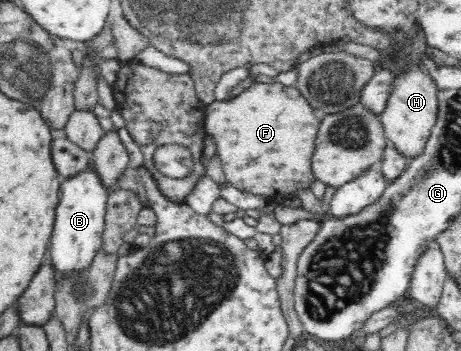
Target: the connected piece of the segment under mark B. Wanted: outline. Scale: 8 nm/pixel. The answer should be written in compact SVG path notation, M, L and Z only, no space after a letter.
M91 159L81 171L61 181L58 191L59 203L55 208L53 231L47 254L58 276L62 276L77 270L83 271L92 262L96 252L102 249L106 203L110 190L103 184Z

